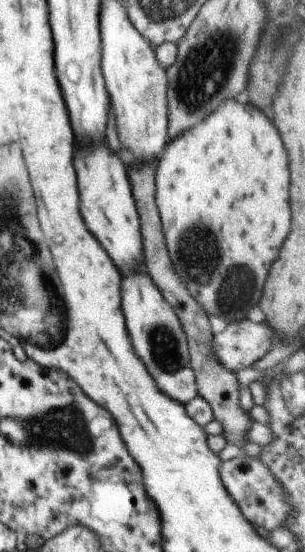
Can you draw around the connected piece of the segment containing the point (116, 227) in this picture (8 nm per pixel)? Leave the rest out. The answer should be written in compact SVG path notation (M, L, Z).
M99 143L99 145L81 145L81 147L75 149L75 169L77 169L77 179L79 179L79 199L81 199L81 191L83 191L85 225L91 229L95 239L109 251L109 257L113 259L113 263L117 263L117 267L121 271L131 271L133 267L141 269L144 264L144 252L142 238L140 237L140 220L127 167L121 163L119 155L115 155L105 143Z

